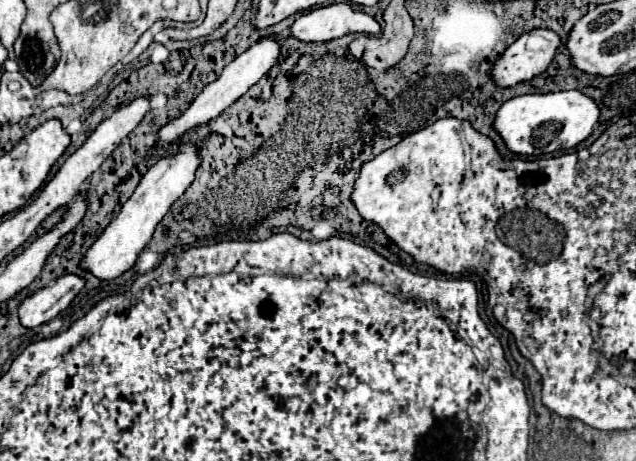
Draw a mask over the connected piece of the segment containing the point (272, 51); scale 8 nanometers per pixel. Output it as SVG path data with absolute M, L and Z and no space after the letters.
M273 36L261 38L261 40L259 40L255 46L251 46L247 52L239 54L239 56L223 70L223 74L221 74L215 82L211 82L211 84L207 84L207 86L203 88L203 92L201 92L201 94L195 98L195 102L181 114L181 118L171 120L167 126L163 126L163 128L159 130L157 144L173 144L173 142L179 142L181 136L183 136L187 130L191 130L191 128L195 128L195 126L199 126L199 124L207 124L209 120L217 118L225 108L229 108L237 98L241 98L241 96L247 92L249 86L257 84L257 82L263 78L263 74L269 72L269 68L277 62L277 56L279 56L279 42L277 42L277 38L273 38Z

